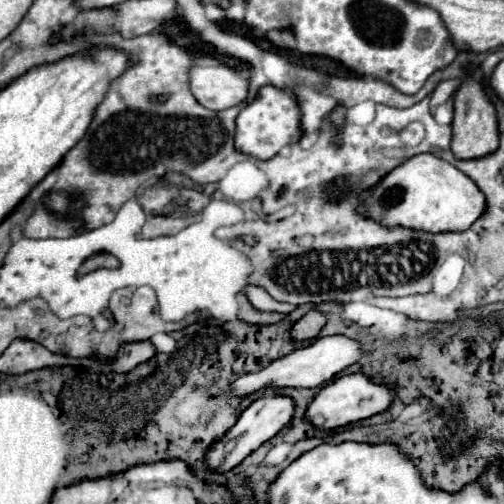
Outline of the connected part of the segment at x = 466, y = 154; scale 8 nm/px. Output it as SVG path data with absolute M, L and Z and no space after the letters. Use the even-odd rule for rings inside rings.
M469 73L455 93L455 119L453 119L453 141L451 149L457 159L477 159L499 147L499 129L495 107L485 91L485 79Z

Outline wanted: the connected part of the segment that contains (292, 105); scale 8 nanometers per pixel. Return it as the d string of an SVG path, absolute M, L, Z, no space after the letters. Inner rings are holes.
M269 85L259 91L259 97L255 101L247 103L241 109L237 117L235 147L247 155L253 155L255 159L271 159L299 135L301 135L301 111L299 105L295 103L293 93Z

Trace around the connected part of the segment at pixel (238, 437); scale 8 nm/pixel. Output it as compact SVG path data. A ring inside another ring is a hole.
M277 389L271 391L271 393L265 395L265 397L255 399L255 401L243 411L243 415L239 417L239 421L235 423L235 427L233 427L223 439L219 439L217 443L213 443L213 445L209 447L209 451L207 451L207 455L205 455L209 467L211 467L211 469L217 469L217 471L221 471L221 473L233 469L233 467L239 465L253 449L261 447L265 441L269 441L271 437L275 437L275 435L291 421L293 413L295 413L295 401L293 401L293 397L281 395Z

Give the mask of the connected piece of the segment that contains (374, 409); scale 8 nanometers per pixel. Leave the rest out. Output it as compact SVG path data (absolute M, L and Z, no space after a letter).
M363 373L343 375L343 377L337 377L335 381L327 383L325 387L321 387L321 391L315 395L311 405L307 407L307 419L317 429L335 429L335 427L343 427L347 423L367 419L367 417L377 415L381 411L387 411L393 401L395 401L393 387L383 385L383 383L375 383L371 377L367 377Z

